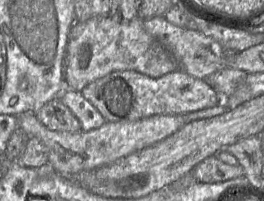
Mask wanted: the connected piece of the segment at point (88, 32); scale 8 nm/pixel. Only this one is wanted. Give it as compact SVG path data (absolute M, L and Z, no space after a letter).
M110 16L76 21L69 32L64 78L66 89L80 91L91 82L114 71L134 70L152 78L159 78L178 69L167 48L144 27L140 16L130 21L116 21Z

